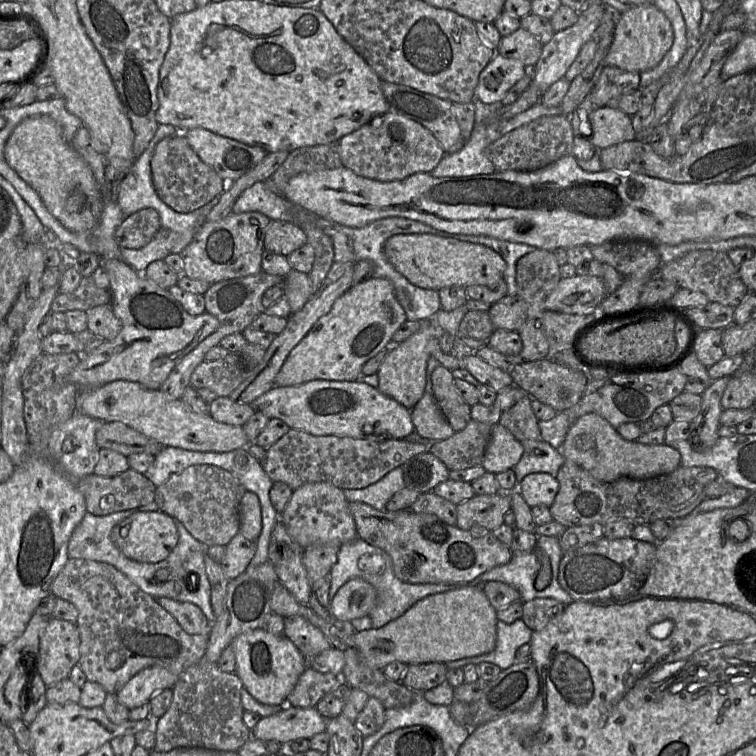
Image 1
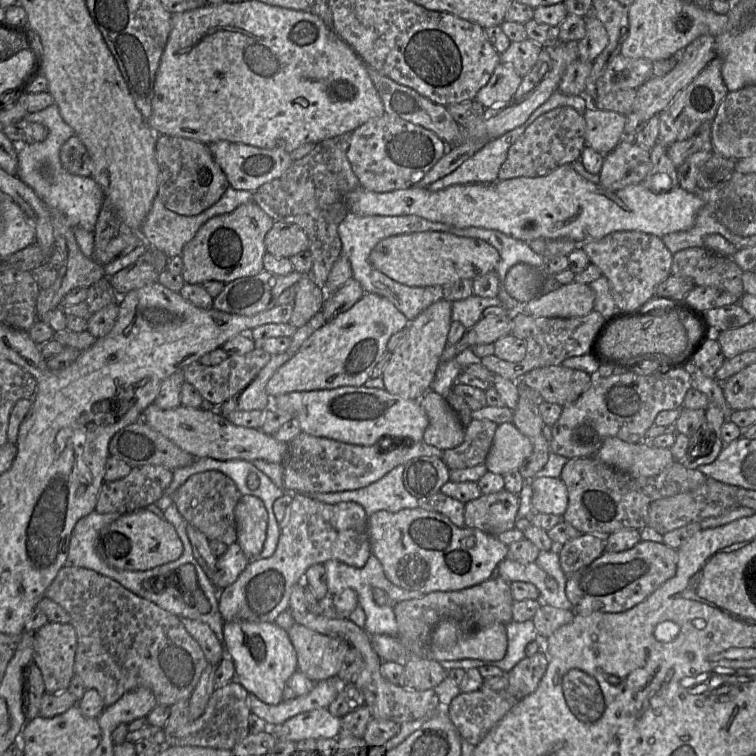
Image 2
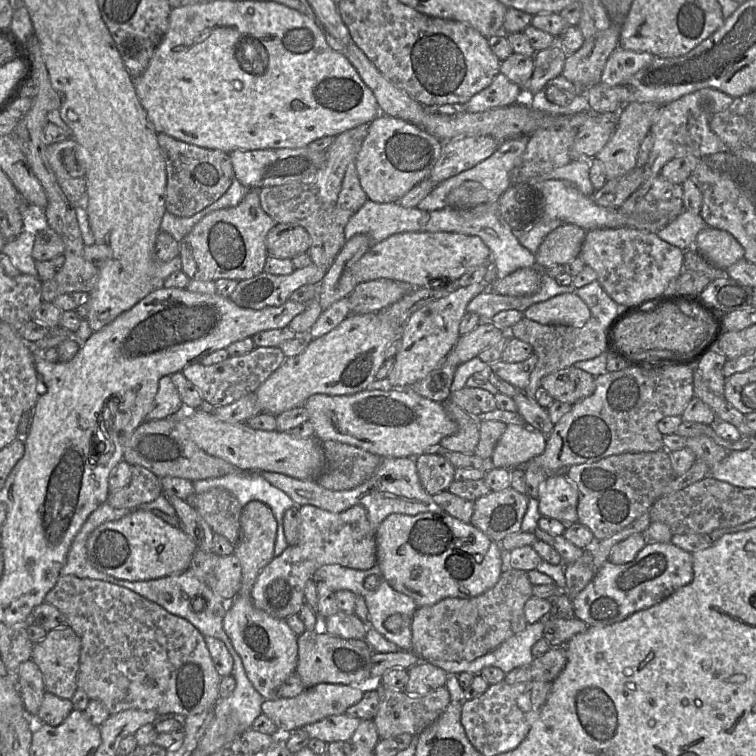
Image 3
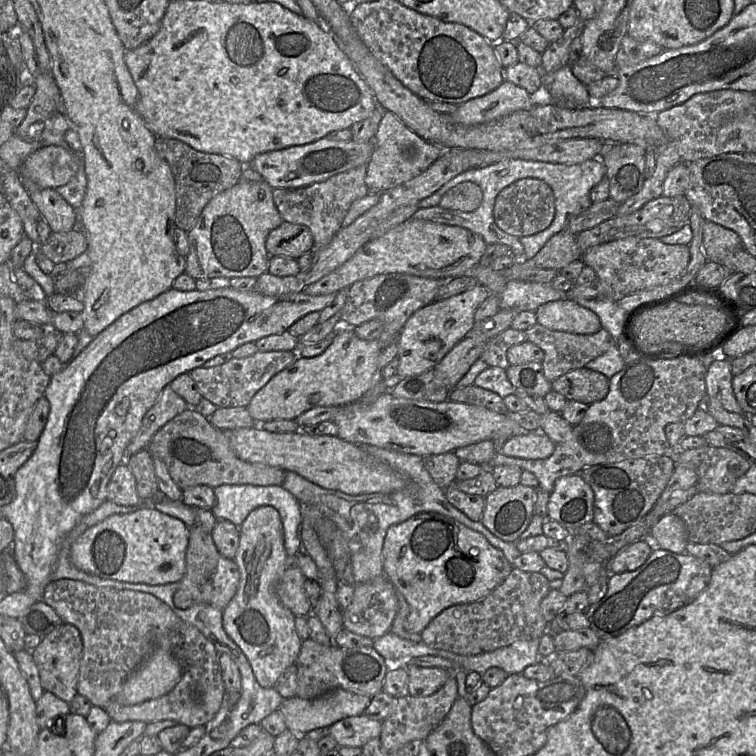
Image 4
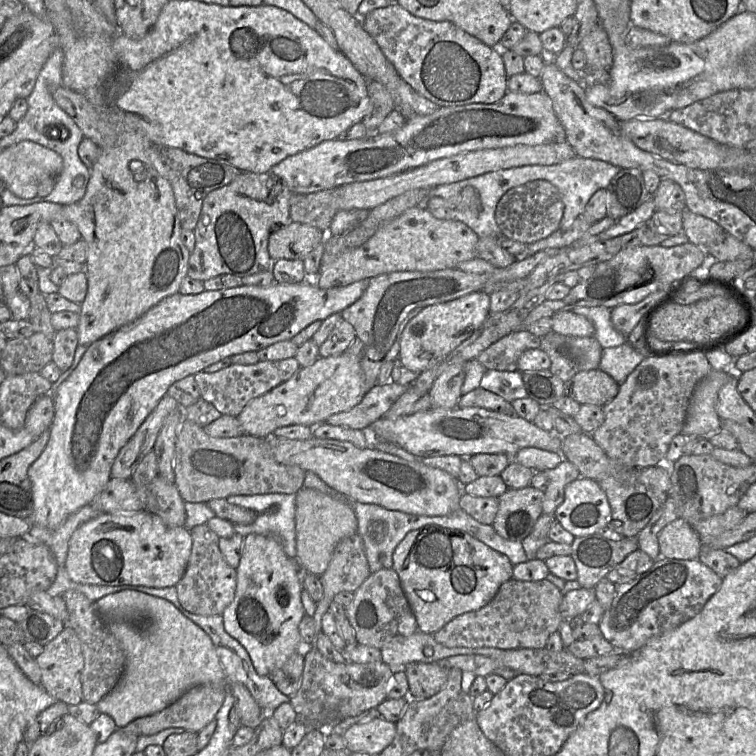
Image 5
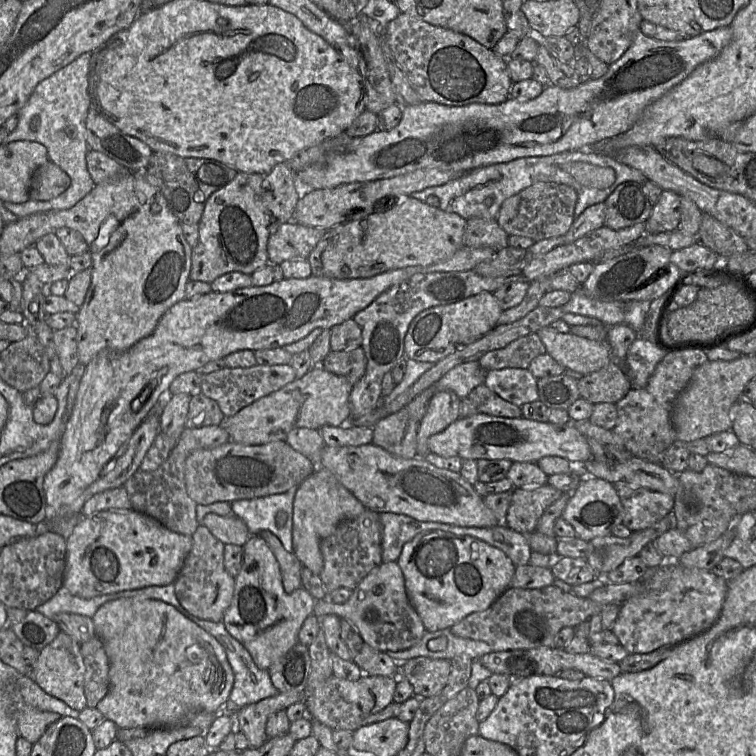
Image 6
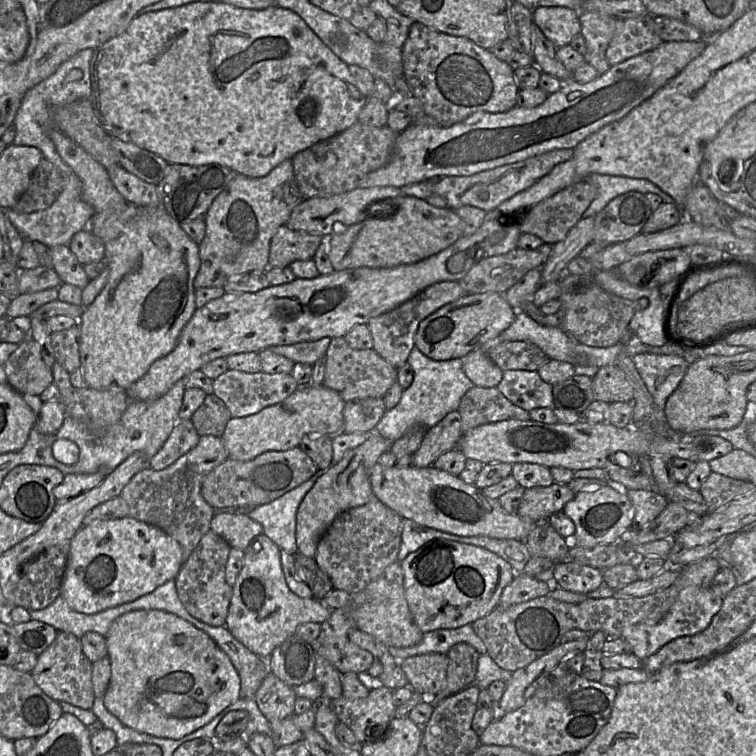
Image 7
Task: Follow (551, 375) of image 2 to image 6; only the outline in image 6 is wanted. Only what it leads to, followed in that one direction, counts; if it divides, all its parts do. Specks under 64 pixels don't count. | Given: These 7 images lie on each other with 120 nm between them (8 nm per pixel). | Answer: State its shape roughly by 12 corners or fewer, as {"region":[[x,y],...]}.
{"region":[[613,358],[577,380],[580,398],[616,404],[632,388]]}

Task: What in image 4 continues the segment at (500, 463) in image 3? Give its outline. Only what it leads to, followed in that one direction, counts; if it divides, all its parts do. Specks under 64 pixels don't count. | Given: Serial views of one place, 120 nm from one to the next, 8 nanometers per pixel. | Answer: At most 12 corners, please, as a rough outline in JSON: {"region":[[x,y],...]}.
{"region":[[541,430],[507,439],[500,453],[546,459],[555,443]]}

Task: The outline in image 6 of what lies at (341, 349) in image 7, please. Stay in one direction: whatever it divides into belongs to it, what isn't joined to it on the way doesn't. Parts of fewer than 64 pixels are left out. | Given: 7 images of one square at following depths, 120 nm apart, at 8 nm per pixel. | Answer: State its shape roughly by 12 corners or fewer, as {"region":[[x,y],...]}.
{"region":[[361,347],[331,351],[322,367],[354,386],[365,374]]}

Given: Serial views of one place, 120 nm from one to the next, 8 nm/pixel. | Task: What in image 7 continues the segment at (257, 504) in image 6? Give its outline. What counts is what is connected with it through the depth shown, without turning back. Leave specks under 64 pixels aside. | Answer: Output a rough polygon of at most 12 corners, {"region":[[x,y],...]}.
{"region":[[315,482],[254,507],[248,516],[289,554],[297,553],[298,508]]}

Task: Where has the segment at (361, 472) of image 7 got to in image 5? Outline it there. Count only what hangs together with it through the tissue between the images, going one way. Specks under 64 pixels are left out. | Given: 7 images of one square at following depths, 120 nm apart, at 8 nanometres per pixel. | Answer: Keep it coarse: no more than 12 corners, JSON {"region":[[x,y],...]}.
{"region":[[296,493],[297,561],[320,577],[337,544],[357,533],[352,506]]}

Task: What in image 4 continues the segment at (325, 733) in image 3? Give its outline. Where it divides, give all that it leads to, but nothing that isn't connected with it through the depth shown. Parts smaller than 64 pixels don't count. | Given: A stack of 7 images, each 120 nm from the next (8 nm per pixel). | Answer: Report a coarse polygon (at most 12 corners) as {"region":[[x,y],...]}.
{"region":[[362,714],[328,727],[338,746],[363,747],[380,738],[382,721]]}

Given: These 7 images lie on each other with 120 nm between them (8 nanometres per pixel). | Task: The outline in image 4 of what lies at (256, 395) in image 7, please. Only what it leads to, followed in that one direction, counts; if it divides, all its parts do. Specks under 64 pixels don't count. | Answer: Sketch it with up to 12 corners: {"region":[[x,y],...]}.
{"region":[[297,351],[231,358],[188,374],[218,408],[246,407]]}

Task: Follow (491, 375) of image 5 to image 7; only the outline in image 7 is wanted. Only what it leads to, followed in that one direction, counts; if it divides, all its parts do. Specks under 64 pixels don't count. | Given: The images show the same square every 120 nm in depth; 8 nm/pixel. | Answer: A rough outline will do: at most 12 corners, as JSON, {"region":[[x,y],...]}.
{"region":[[503,371],[497,389],[528,412],[553,408],[537,371]]}

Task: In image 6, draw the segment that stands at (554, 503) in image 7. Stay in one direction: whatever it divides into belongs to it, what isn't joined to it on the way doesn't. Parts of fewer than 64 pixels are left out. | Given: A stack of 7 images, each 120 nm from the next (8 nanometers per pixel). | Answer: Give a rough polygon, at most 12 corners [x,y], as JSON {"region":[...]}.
{"region":[[549,485],[515,488],[504,525],[529,535],[563,494]]}

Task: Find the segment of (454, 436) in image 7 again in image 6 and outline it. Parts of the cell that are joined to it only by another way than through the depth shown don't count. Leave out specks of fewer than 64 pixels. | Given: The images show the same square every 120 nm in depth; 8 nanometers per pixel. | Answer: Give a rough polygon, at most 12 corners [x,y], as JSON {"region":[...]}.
{"region":[[437,390],[417,433],[417,457],[428,439],[460,418],[461,399]]}

